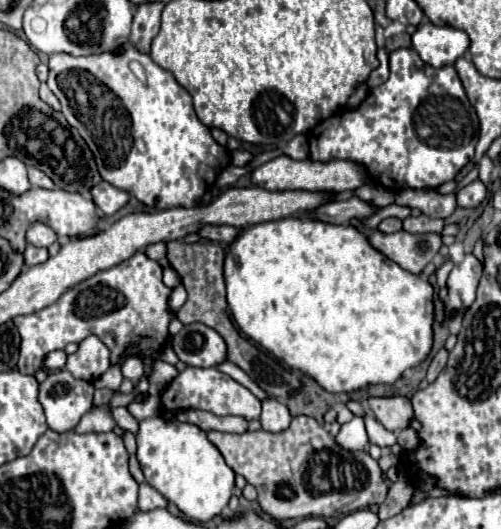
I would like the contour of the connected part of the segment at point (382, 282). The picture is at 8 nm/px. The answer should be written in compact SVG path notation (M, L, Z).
M285 217L277 221L269 221L263 225L251 225L239 231L239 237L229 245L229 251L225 255L223 271L225 271L225 285L227 285L227 301L229 312L236 324L249 339L263 349L267 349L271 355L285 361L289 367L299 369L307 375L311 375L323 389L331 393L341 391L355 391L369 383L395 383L405 369L421 363L427 353L431 351L433 343L433 287L423 277L417 277L405 269L401 269L397 263L389 259L381 259L383 255L369 243L369 237L361 231L357 231L353 225L327 225L325 221L319 221L315 217Z

